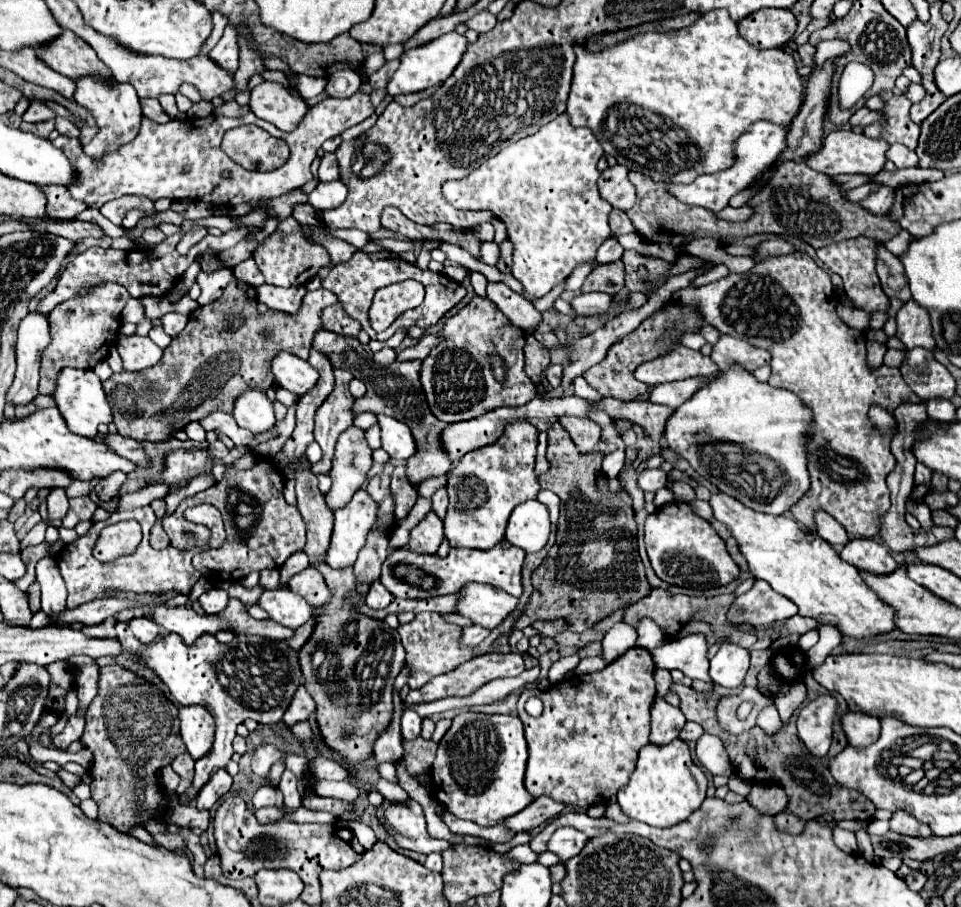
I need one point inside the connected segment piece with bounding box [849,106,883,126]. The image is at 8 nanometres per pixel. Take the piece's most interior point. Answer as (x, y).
(862, 117)

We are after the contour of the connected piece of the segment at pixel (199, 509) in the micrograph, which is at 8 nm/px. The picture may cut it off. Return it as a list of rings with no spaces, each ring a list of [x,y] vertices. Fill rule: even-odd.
[[[199,504],[199,506],[191,506],[185,510],[185,516],[189,522],[195,524],[223,524],[221,520],[221,512],[217,512],[213,506],[209,504]]]

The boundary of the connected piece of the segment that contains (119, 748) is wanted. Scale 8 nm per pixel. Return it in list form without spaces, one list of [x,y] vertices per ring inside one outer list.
[[[121,664],[105,666],[99,672],[101,672],[99,694],[93,698],[93,702],[89,706],[87,726],[81,736],[81,742],[95,756],[95,760],[89,768],[89,774],[93,776],[91,798],[99,806],[99,818],[103,822],[109,822],[109,826],[113,826],[115,830],[127,832],[133,824],[151,820],[159,808],[167,810],[167,802],[163,796],[163,788],[159,786],[157,774],[163,766],[171,764],[177,754],[185,752],[185,744],[181,742],[181,736],[179,736],[177,706],[157,686],[153,686],[145,678],[133,674],[131,670],[123,668]]]

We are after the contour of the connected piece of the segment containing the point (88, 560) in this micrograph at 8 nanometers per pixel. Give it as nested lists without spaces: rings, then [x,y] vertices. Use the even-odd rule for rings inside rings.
[[[143,506],[143,508],[129,510],[129,512],[115,512],[107,520],[95,522],[85,536],[79,536],[75,542],[67,544],[55,558],[57,568],[61,572],[61,578],[65,580],[68,591],[67,607],[73,609],[91,602],[91,600],[105,598],[105,594],[113,592],[113,590],[125,590],[125,592],[135,592],[135,594],[159,592],[159,590],[177,590],[181,594],[189,594],[191,586],[201,578],[201,574],[191,566],[193,554],[199,552],[201,548],[179,550],[179,548],[169,546],[165,550],[153,550],[149,546],[149,530],[151,530],[151,526],[153,526],[153,510],[151,510],[151,506]],[[131,518],[137,520],[143,526],[143,540],[141,540],[137,552],[133,556],[119,558],[119,560],[111,562],[111,564],[103,564],[103,562],[95,560],[91,550],[95,546],[95,540],[97,540],[99,532],[105,526],[111,526],[111,524],[121,522],[121,520],[131,520]]]

